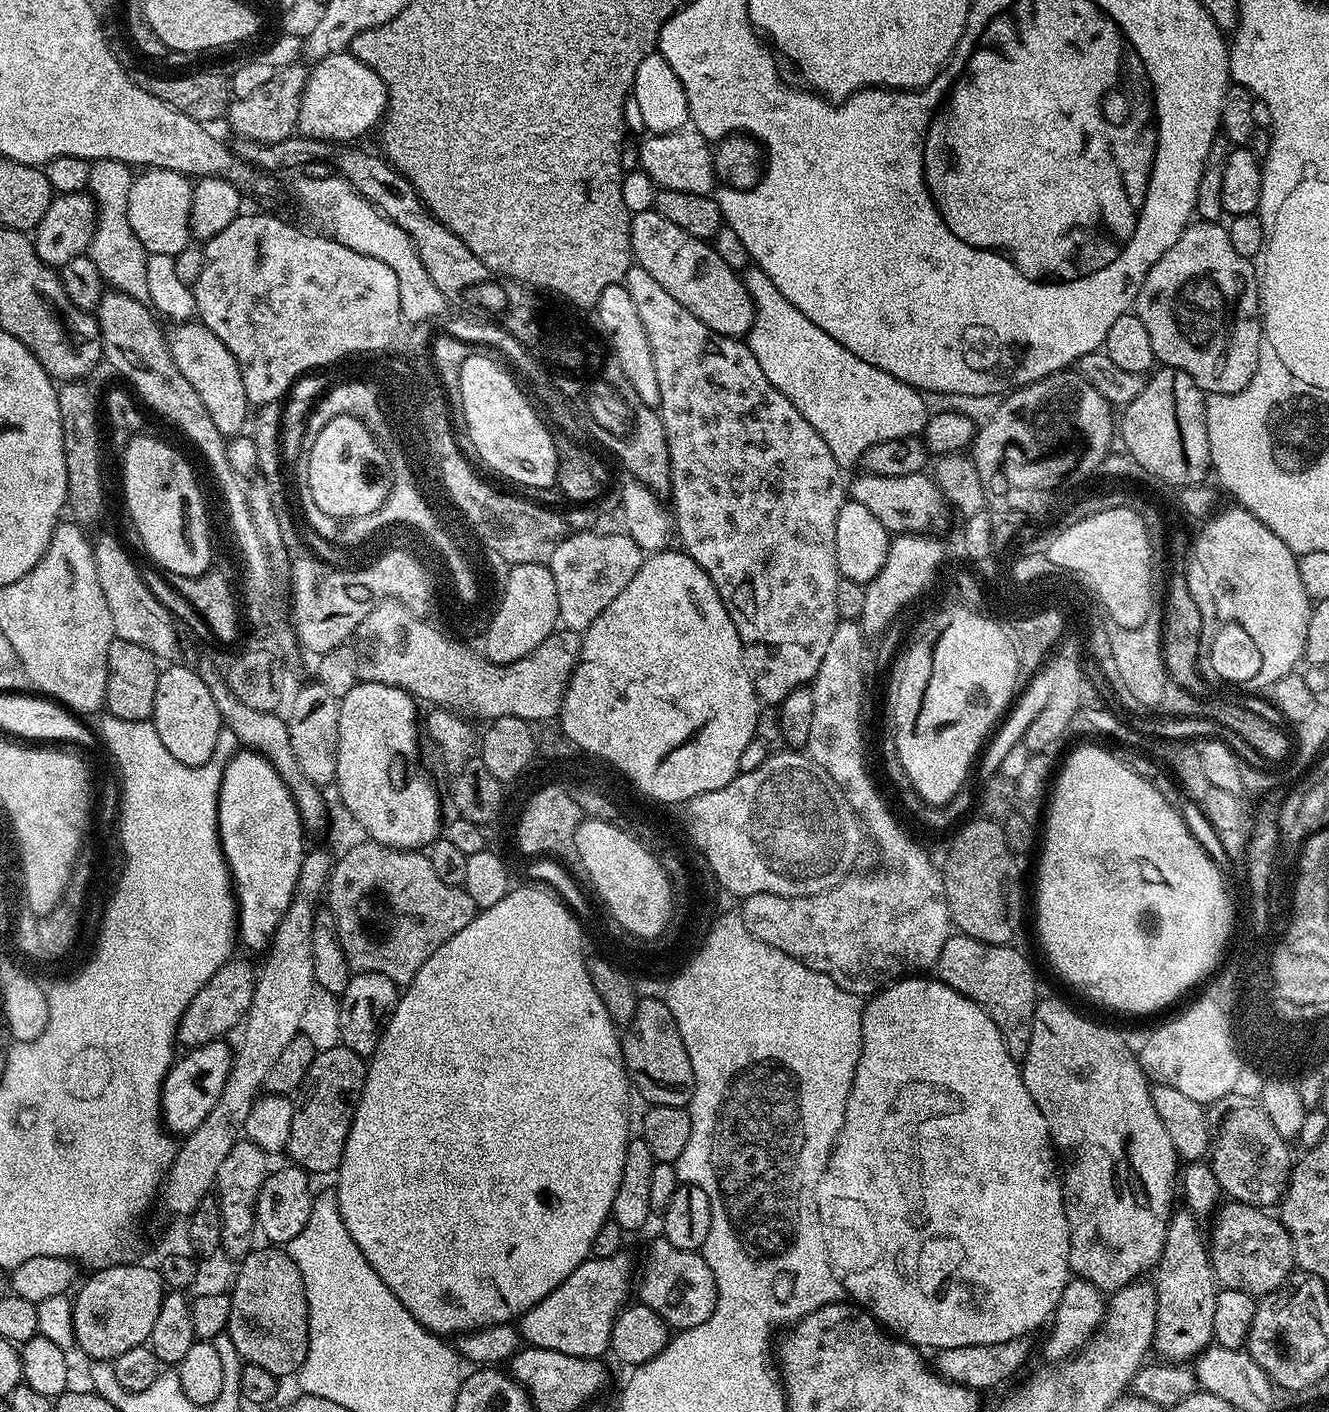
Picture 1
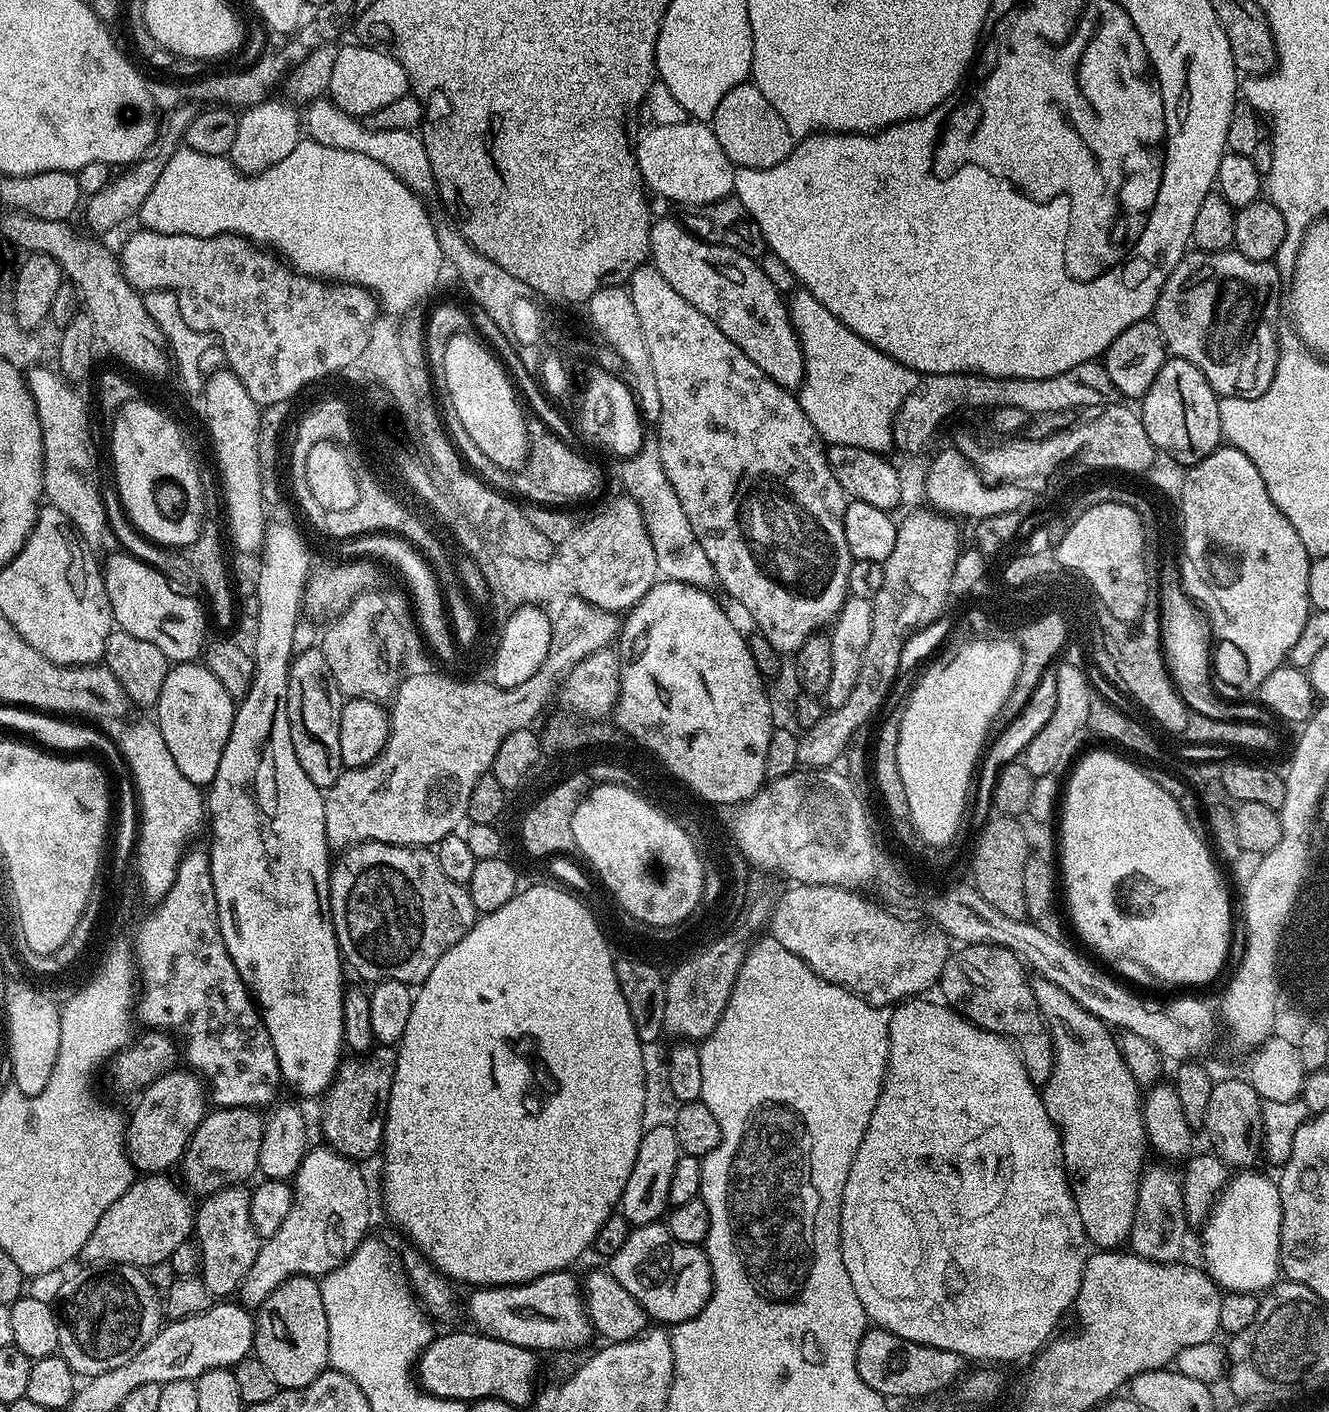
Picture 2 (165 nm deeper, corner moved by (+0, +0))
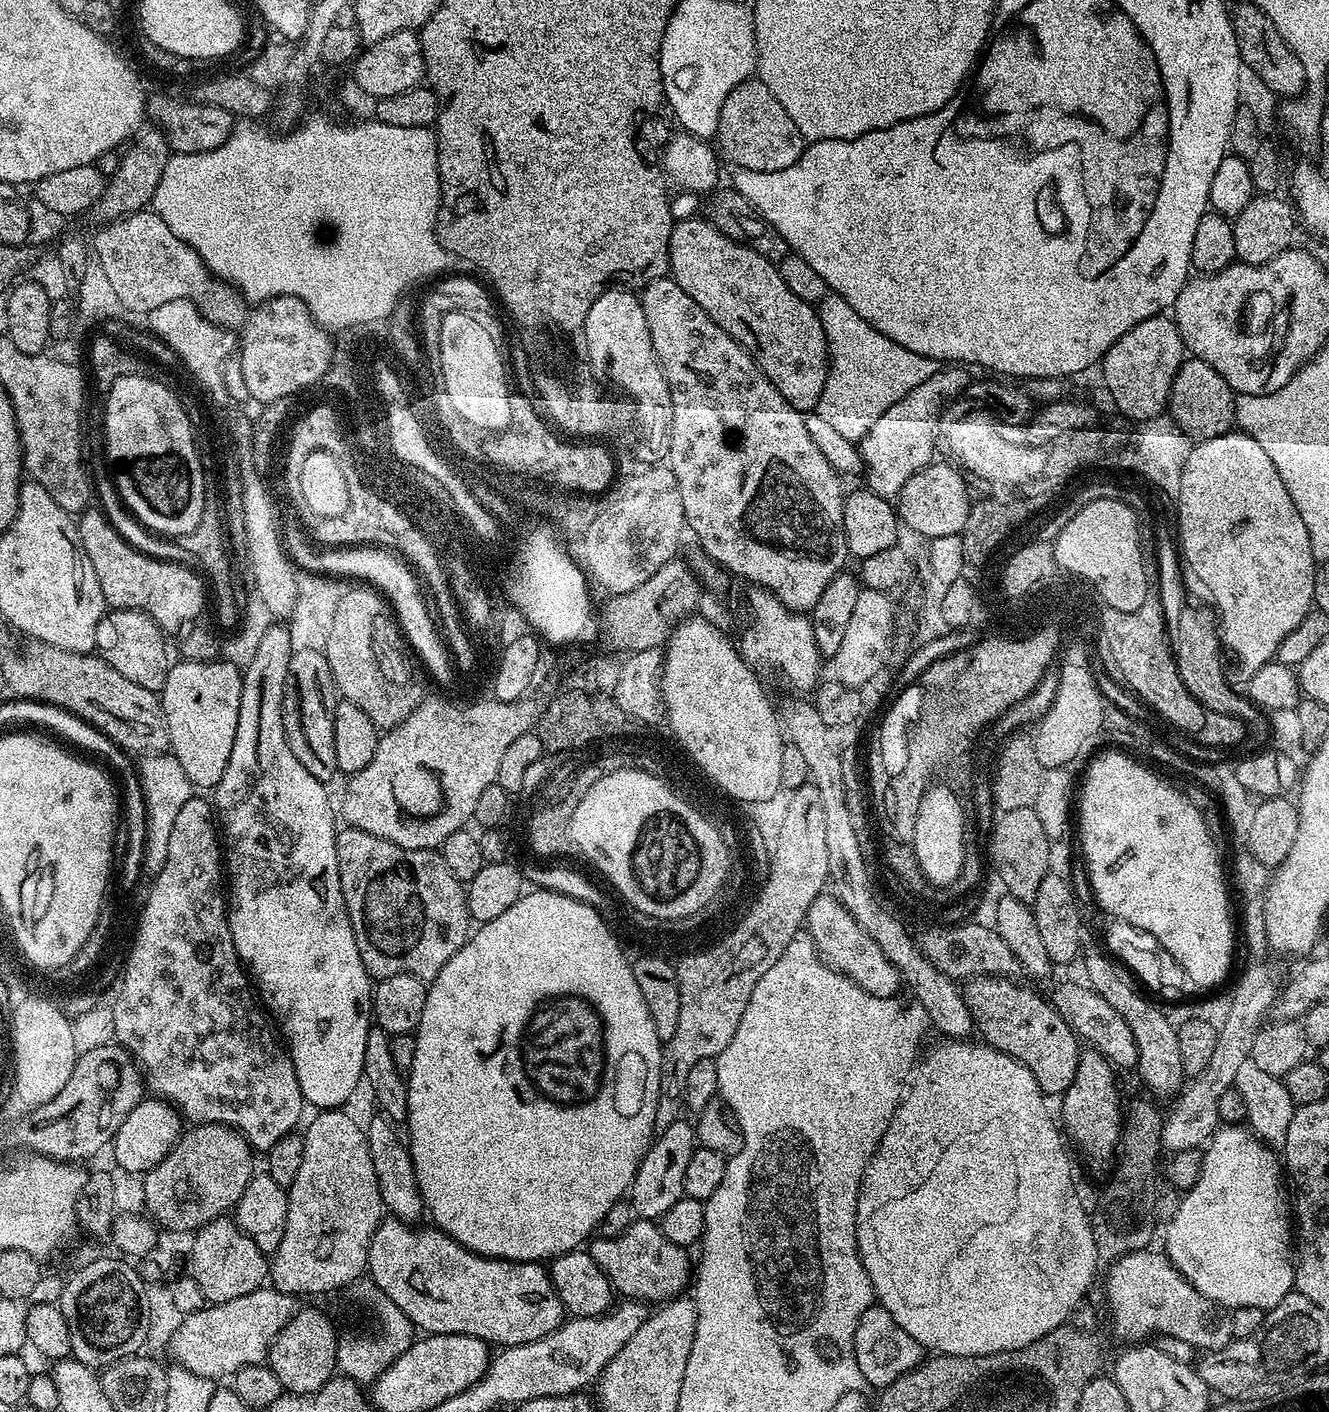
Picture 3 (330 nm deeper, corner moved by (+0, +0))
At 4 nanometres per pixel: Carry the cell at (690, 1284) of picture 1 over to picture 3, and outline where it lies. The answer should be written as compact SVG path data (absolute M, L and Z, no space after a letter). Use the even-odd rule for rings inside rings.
M638 1218L630 1226L630 1230L626 1230L626 1234L609 1240L596 1238L591 1244L590 1251L594 1262L598 1262L598 1266L608 1275L613 1289L621 1297L641 1302L671 1302L683 1293L680 1291L687 1284L689 1287L689 1253L670 1242L670 1238L662 1234L659 1223Z

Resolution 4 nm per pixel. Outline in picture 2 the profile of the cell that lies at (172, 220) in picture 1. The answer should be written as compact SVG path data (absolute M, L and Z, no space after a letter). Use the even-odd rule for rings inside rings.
M304 138L294 146L294 150L290 150L290 154L286 154L286 158L282 158L282 162L270 166L270 170L258 172L255 176L247 177L247 179L236 171L227 155L211 157L210 154L196 153L192 148L180 146L166 162L162 172L158 174L158 180L154 183L154 188L150 190L150 194L146 195L146 200L142 202L138 220L144 223L141 225L147 231L157 232L158 234L186 234L187 236L206 238L207 236L221 236L224 232L231 232L255 238L257 241L265 242L270 246L274 244L278 248L276 250L297 271L317 278L328 277L342 282L358 284L375 293L383 311L388 312L408 308L409 304L416 301L417 297L424 296L424 293L435 293L437 291L436 283L440 280L440 267L444 268L446 264L436 237L437 227L428 218L423 205L425 206L425 203L421 198L412 193L381 163L366 157L365 154L352 153L350 150L332 149L330 146L320 145L312 139Z

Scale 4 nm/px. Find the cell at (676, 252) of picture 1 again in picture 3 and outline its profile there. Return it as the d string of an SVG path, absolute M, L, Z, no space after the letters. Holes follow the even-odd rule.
M693 218L691 220L678 220L672 225L672 233L668 239L668 270L671 279L676 280L678 286L682 286L682 290L686 290L686 294L690 294L690 298L694 298L694 302L698 302L698 306L702 306L702 310L706 310L706 314L710 314L712 321L718 326L722 326L722 330L726 330L726 334L730 334L730 338L734 338L734 342L738 342L752 355L754 362L764 371L766 378L770 378L772 385L788 399L790 406L794 406L799 412L807 414L819 405L820 395L828 377L828 343L826 342L826 334L822 330L820 313L813 305L802 302L802 298L798 298L798 294L793 294L788 289L786 282L782 282L779 267L773 261L766 259L762 254L758 254L746 246L735 244L733 240L721 234L715 226L709 224L707 219Z

